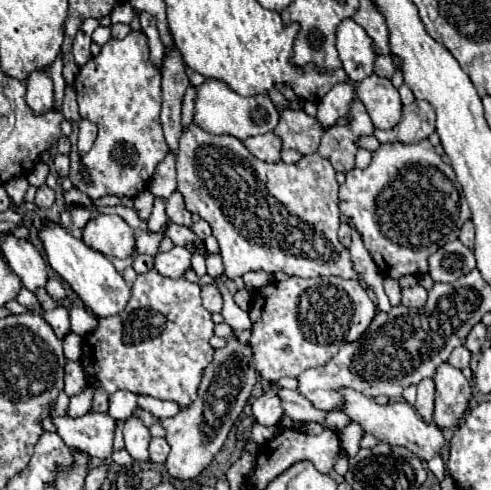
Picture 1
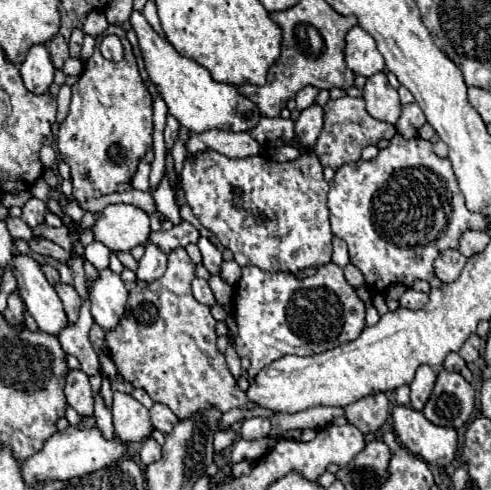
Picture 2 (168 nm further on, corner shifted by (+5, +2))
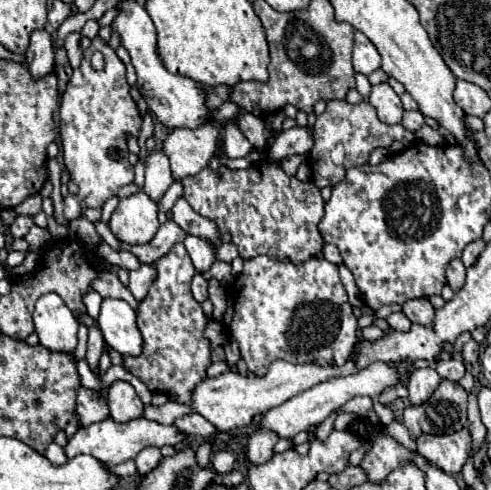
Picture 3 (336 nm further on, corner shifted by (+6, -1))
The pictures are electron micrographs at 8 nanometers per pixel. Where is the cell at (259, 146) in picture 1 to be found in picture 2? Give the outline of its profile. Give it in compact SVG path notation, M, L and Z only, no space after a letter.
M207 130L201 134L193 134L187 142L187 152L197 154L201 150L213 148L229 158L245 158L245 156L257 156L261 154L261 144L249 136L249 132L223 132L223 130Z

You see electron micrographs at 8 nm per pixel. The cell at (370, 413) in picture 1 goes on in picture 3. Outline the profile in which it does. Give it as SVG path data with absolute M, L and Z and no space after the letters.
M464 427L452 435L420 435L416 445L418 453L422 453L432 465L446 473L458 473L472 453L472 435Z

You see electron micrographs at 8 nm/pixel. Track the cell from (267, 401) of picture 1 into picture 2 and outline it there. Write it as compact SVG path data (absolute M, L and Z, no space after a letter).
M253 416L253 418L245 418L245 420L243 420L241 436L243 436L245 440L257 440L257 438L265 438L265 436L269 436L269 430L271 430L269 418Z

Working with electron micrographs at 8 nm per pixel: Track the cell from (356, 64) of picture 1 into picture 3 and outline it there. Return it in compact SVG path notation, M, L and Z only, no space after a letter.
M360 31L354 33L352 65L354 65L354 71L364 73L364 75L370 75L372 71L376 71L380 67L380 53L372 45L372 41Z

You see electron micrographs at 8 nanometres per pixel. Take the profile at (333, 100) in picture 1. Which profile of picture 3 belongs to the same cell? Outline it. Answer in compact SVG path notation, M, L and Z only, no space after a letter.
M292 127L276 135L268 153L276 161L282 161L290 155L304 155L310 151L310 147L312 147L312 133L306 127Z

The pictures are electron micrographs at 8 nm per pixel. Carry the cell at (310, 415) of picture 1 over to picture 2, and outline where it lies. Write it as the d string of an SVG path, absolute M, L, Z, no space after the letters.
M185 248L169 252L167 272L159 280L135 282L129 292L125 316L113 330L105 332L105 348L123 382L143 388L153 402L169 406L177 418L189 418L193 412L205 410L211 404L221 412L231 408L255 410L257 404L245 400L245 392L239 390L227 370L225 356L217 350L215 318L209 306L193 298L193 278L195 266Z

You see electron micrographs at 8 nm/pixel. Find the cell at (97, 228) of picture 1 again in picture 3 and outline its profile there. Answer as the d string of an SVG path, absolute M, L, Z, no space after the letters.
M144 191L120 199L120 205L108 223L112 233L130 245L148 243L156 235L158 225L158 203Z

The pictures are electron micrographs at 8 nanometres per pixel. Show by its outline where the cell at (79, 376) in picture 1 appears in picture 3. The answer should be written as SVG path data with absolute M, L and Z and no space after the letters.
M80 387L76 405L78 405L76 407L76 415L78 415L78 419L80 419L80 423L84 427L88 427L92 423L98 423L98 421L104 421L104 419L110 417L106 397L102 393L98 393L98 391Z

